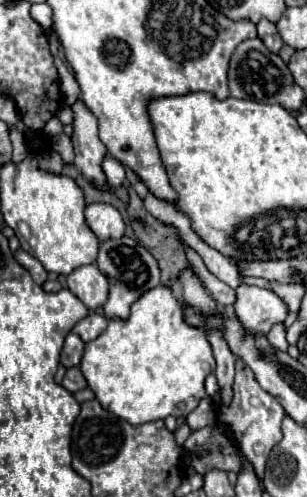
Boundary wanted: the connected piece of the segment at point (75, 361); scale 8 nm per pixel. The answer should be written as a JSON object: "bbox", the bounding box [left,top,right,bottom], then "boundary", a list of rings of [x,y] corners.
{"bbox":[60,333,86,367],"boundary":[[[68,333],[66,341],[64,341],[60,363],[64,367],[78,367],[80,365],[80,359],[84,355],[84,347],[86,347],[84,341],[76,333]]]}

